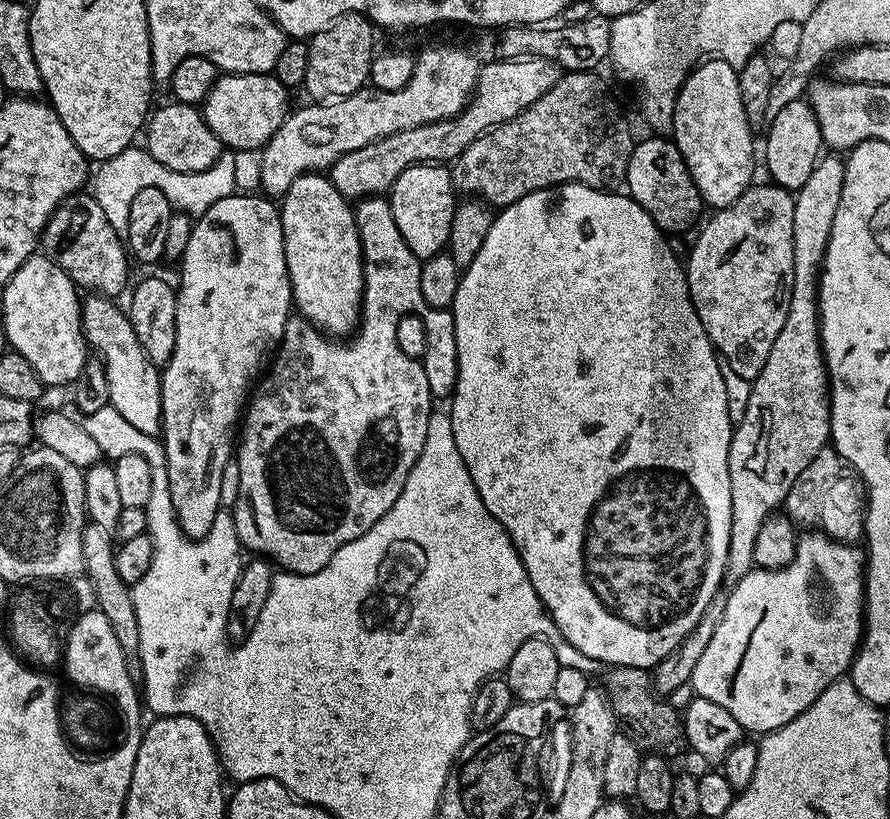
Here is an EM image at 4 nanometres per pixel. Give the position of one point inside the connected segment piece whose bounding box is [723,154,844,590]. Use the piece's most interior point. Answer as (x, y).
(788, 420)

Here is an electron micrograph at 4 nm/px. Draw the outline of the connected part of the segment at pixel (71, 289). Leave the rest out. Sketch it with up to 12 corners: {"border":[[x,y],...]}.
{"border":[[43,254],[4,292],[4,336],[41,385],[72,386],[89,345],[72,279]]}

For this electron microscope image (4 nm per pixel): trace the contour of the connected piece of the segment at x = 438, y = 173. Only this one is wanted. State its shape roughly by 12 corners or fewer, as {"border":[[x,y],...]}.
{"border":[[443,163],[392,183],[394,222],[421,261],[447,249],[458,203]]}

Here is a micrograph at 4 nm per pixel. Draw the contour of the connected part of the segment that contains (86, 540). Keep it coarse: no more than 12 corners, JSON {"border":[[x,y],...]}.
{"border":[[84,525],[84,572],[134,682],[144,679],[132,589],[107,528]]}

